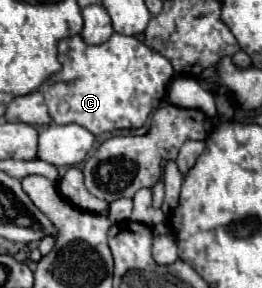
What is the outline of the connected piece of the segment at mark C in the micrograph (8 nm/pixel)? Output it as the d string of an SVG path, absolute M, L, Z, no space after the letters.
M114 33L102 45L86 45L80 35L58 43L62 69L40 85L48 113L56 125L80 123L94 135L120 129L140 129L154 107L166 95L166 85L174 77L170 61L136 37Z

